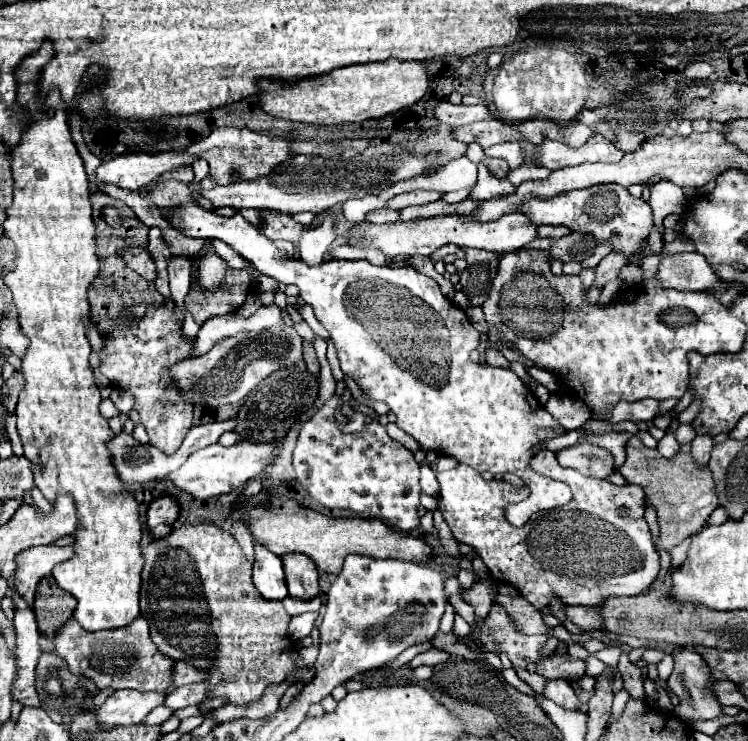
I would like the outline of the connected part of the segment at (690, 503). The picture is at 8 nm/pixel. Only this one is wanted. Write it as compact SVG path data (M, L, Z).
M630 436L626 444L626 462L616 468L616 472L622 474L628 484L642 486L646 506L654 506L658 516L656 520L660 536L654 544L658 550L670 552L674 546L678 546L682 540L686 540L690 534L698 532L706 524L708 516L718 508L718 496L714 490L710 468L698 466L690 452L678 452L672 458L648 454L654 454L654 450L646 448L638 436Z

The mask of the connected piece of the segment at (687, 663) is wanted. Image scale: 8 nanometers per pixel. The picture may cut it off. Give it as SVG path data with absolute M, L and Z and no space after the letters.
M682 650L674 652L674 672L668 678L670 690L680 698L680 704L674 708L676 716L682 722L698 722L698 720L712 720L724 716L722 704L718 702L714 690L712 690L712 674L710 668L706 666L704 658L692 650Z

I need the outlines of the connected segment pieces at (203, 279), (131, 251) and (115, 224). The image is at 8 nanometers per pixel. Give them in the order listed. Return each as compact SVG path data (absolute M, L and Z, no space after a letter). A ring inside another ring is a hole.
M204 254L198 260L198 282L202 290L218 290L224 284L228 264L218 254Z
M128 248L128 250L122 250L122 258L124 262L136 270L144 280L154 280L156 278L156 270L154 270L154 262L148 254L148 250L144 248Z
M106 206L104 210L102 210L102 218L104 218L104 222L108 224L108 226L112 226L112 228L122 228L124 226L124 218L118 214L118 210L116 208L112 208L112 206Z

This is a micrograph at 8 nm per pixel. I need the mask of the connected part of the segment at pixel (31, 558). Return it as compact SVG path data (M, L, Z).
M36 546L36 548L28 548L24 552L20 552L18 562L18 570L14 574L14 586L16 590L20 590L20 594L24 594L24 600L28 604L34 602L34 594L36 588L40 584L42 578L52 574L52 568L60 562L66 562L68 558L74 556L74 548L72 546Z

